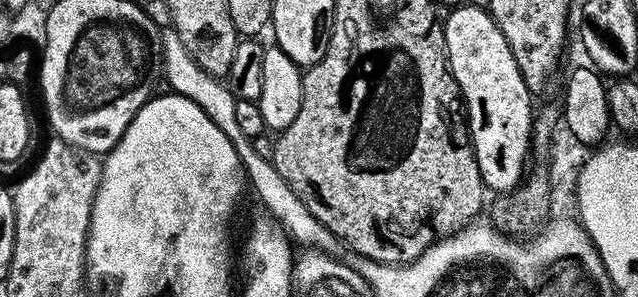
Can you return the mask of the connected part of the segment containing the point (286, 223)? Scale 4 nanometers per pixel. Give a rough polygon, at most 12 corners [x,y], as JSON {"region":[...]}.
{"region":[[160,30],[168,88],[201,107],[239,155],[248,184],[294,242],[325,251],[333,234],[240,130],[237,99],[178,33]]}

